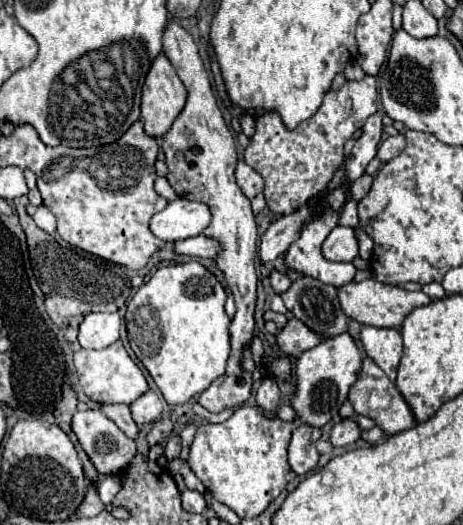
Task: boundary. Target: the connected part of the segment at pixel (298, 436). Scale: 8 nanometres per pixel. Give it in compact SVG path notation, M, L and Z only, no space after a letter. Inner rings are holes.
M300 427L294 431L288 447L288 463L296 475L306 475L318 465L318 451L310 441L312 427Z

